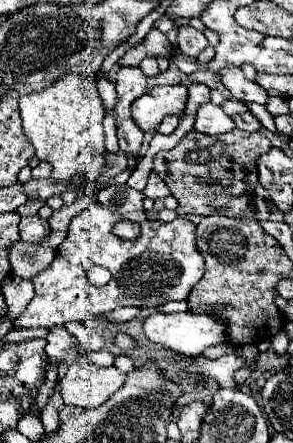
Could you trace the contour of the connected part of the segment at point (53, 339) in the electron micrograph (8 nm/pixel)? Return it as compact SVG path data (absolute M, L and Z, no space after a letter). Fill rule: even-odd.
M51 327L45 339L47 339L45 353L49 359L63 359L67 365L77 359L77 355L71 349L73 335L67 333L65 327Z

